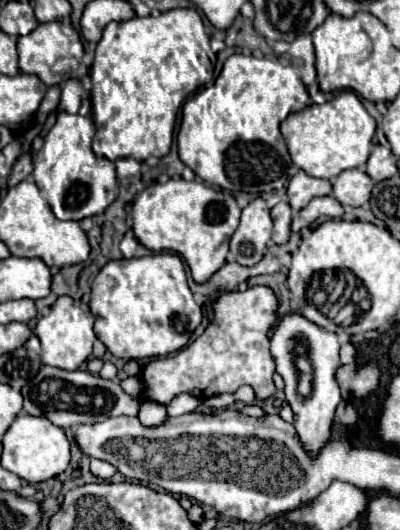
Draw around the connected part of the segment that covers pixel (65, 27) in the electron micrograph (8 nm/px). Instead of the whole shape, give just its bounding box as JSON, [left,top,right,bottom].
[17,19,83,87]

